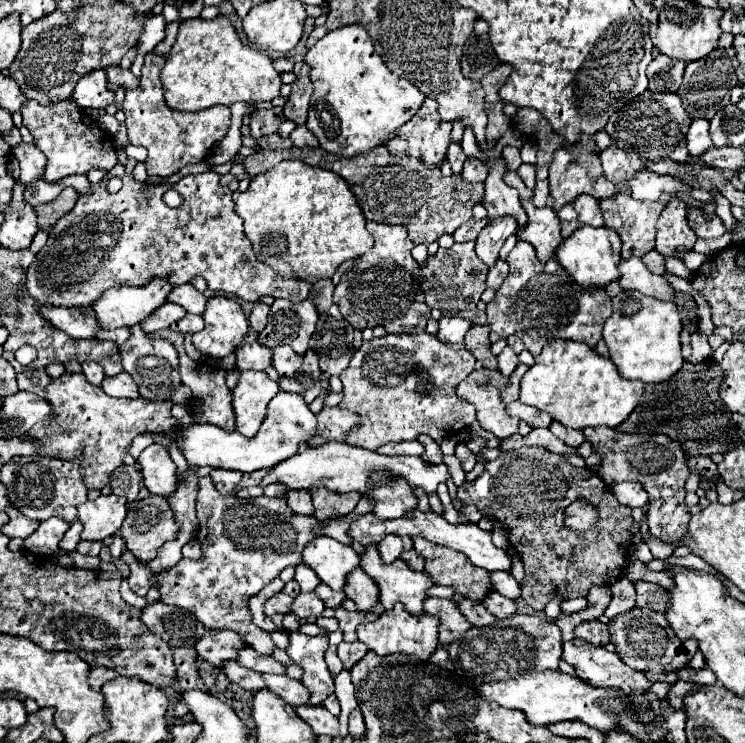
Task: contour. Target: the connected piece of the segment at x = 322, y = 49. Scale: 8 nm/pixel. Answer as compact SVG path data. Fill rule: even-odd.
M342 26L320 38L304 56L310 66L310 80L314 94L310 100L306 126L320 142L320 148L340 156L358 156L370 152L396 136L398 128L406 124L422 106L424 94L408 80L392 74L382 58L376 54L368 32L362 26Z

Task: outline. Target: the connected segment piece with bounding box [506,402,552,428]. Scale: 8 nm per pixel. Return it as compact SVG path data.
M512 402L512 404L508 404L508 406L506 406L506 412L508 412L510 416L516 416L516 418L524 420L524 422L530 424L532 428L548 428L550 422L552 422L552 418L550 418L546 412L542 412L542 410L538 410L538 408L532 408L532 406L526 406L526 404L522 404L522 402Z

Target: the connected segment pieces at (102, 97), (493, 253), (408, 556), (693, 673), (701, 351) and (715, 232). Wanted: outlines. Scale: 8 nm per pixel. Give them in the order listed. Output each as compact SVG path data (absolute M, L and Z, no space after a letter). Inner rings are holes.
M104 70L90 72L90 76L82 76L74 88L76 104L80 108L108 108L114 104L114 92L108 90L108 78Z
M502 216L496 220L490 220L482 232L476 238L476 254L484 260L484 264L494 264L498 260L498 252L504 244L504 240L514 234L518 228L516 220L512 216Z
M408 550L408 552L402 552L400 558L402 558L406 564L410 564L410 568L414 568L414 570L424 570L424 560L422 560L422 556L420 556L418 552Z
M684 666L684 668L678 670L678 676L680 676L680 680L692 682L692 684L700 684L700 686L704 686L704 684L714 684L714 682L716 682L714 672L710 672L708 668L704 668L704 670L694 670L694 668L690 668L690 666Z
M692 334L692 356L688 358L688 362L696 364L696 362L706 362L712 356L712 348L708 344L708 340L700 334Z
M698 208L688 210L688 224L696 232L698 238L718 238L718 236L722 236L726 232L726 228L724 228L720 218L700 220L700 210Z

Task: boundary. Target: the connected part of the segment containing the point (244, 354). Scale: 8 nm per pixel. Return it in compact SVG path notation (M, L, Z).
M246 342L236 350L236 366L240 370L266 370L272 366L274 354L270 348L258 344L258 342Z

